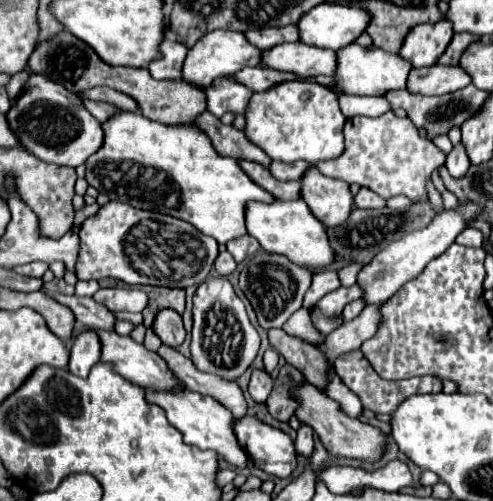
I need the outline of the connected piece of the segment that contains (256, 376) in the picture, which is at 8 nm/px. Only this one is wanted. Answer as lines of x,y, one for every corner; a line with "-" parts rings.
255,369
249,381
249,395
255,403
265,403
267,397
271,395
273,389
273,381
271,377
263,371
263,369

